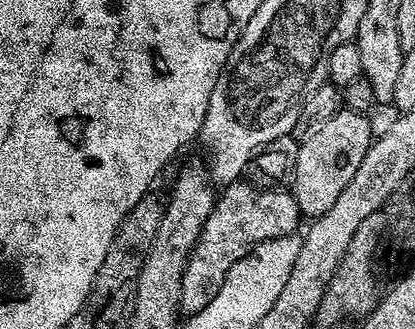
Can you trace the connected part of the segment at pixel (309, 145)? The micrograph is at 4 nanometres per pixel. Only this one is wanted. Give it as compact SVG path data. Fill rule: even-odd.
M344 107L338 109L331 119L316 126L308 134L309 137L297 146L297 155L293 158L291 174L291 192L297 204L298 214L312 219L323 215L339 199L343 187L351 183L355 171L359 171L359 163L363 163L363 155L367 155L370 145L375 140L370 118L363 113L356 113Z

